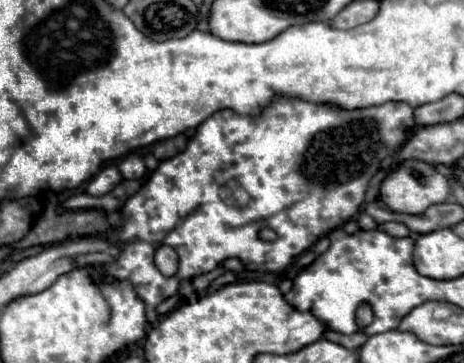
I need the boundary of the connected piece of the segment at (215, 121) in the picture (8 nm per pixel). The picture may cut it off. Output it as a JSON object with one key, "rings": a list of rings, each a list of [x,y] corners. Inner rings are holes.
{"rings":[[[277,95],[269,109],[257,117],[245,117],[229,109],[217,111],[197,127],[195,137],[183,153],[161,161],[147,183],[123,203],[123,225],[107,237],[119,249],[117,259],[107,265],[87,265],[87,269],[93,269],[99,281],[129,281],[137,297],[145,303],[149,323],[159,321],[155,307],[173,297],[181,281],[213,271],[225,259],[235,257],[243,261],[247,271],[281,273],[297,255],[317,243],[317,239],[335,227],[343,227],[345,221],[357,215],[371,177],[377,173],[381,159],[389,155],[385,143],[391,141],[391,145],[399,145],[413,127],[413,109],[407,103],[393,101],[357,111],[341,111]],[[267,225],[277,233],[275,241],[263,241],[259,237],[259,231]],[[177,231],[181,231],[181,241],[173,239]],[[169,241],[173,241],[179,255],[179,273],[169,279],[161,277],[157,271],[149,275],[155,245]]]}

